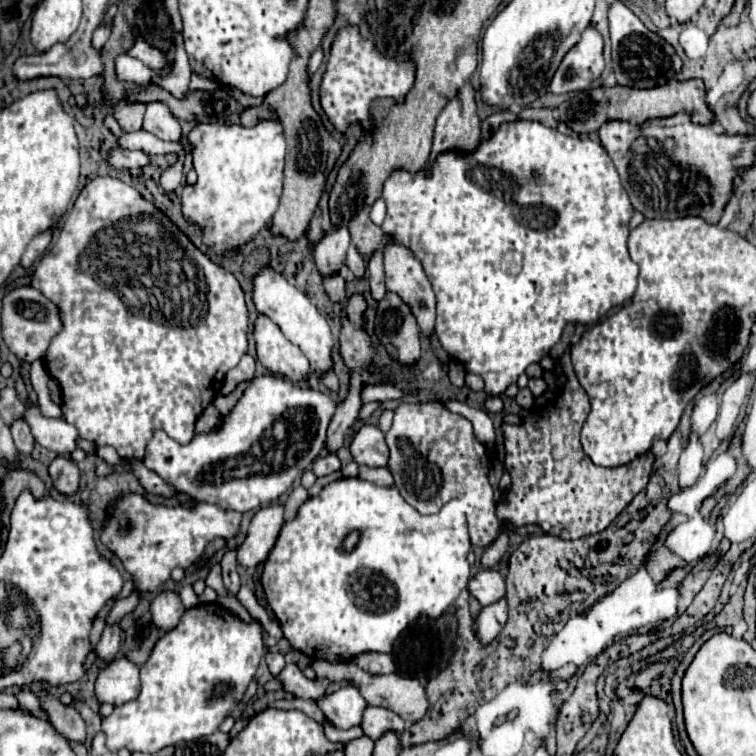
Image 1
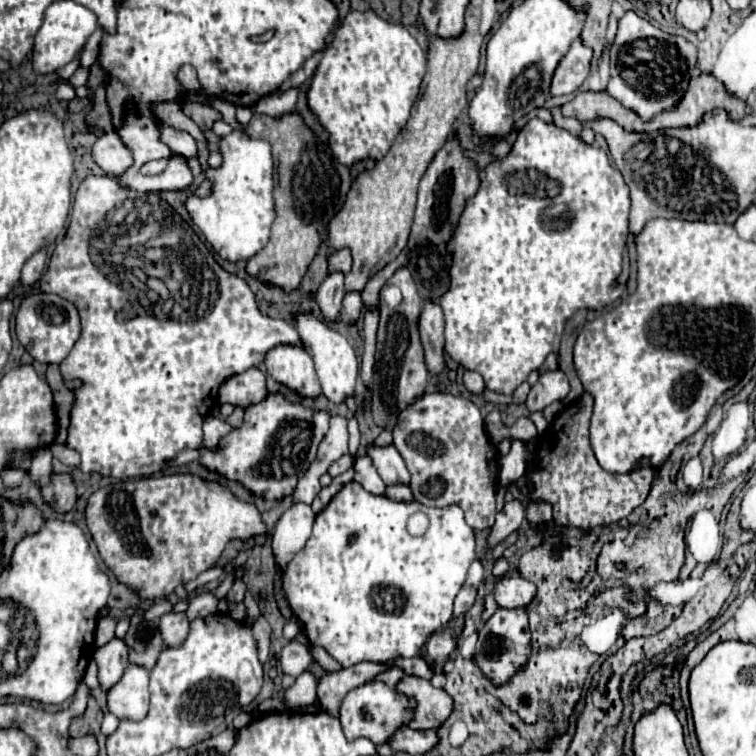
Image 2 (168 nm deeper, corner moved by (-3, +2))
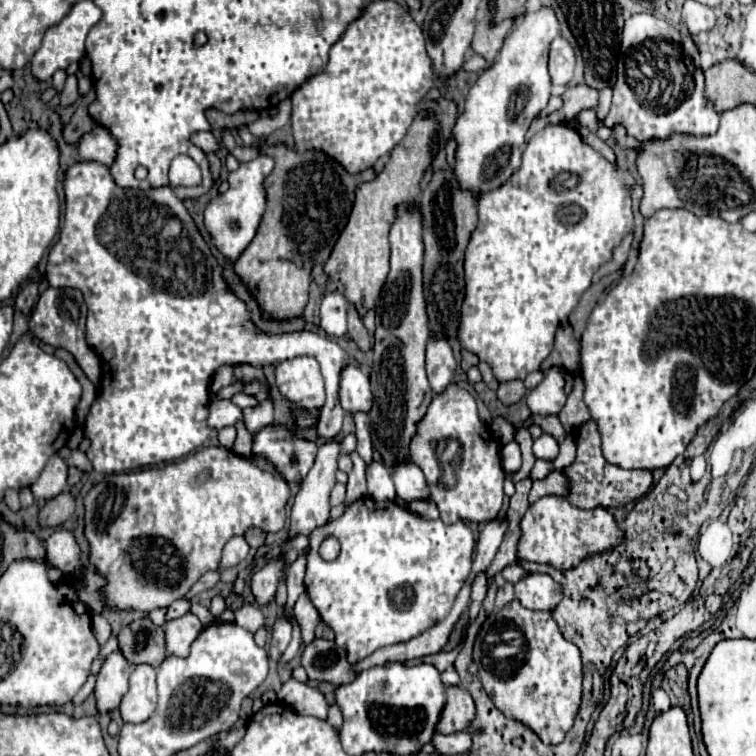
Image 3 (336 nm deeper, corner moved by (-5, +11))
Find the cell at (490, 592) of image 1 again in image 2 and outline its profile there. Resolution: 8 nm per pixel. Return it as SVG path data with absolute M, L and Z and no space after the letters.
M502 576L494 586L494 598L502 608L524 608L536 594L536 586L524 578Z

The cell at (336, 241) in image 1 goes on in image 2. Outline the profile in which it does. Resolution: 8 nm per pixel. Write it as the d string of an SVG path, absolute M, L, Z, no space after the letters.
M330 272L316 290L316 302L328 320L336 320L340 316L342 298L344 298L344 274Z

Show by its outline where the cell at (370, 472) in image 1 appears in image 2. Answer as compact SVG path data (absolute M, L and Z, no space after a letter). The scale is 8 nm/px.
M388 484L386 486L386 496L388 498L398 498L398 500L404 500L404 502L414 500L412 492L410 492L410 488L406 484Z

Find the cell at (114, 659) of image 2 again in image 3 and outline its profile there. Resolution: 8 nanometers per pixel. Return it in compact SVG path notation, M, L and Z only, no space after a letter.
M114 651L104 661L96 681L96 689L94 689L98 713L110 713L118 709L122 697L128 691L130 673L132 673L132 665L124 661L124 655L120 651Z

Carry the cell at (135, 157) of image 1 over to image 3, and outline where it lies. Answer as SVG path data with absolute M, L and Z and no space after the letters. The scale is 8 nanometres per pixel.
M96 127L90 133L84 133L78 143L80 143L80 157L84 161L96 161L106 167L112 165L118 145L104 127Z

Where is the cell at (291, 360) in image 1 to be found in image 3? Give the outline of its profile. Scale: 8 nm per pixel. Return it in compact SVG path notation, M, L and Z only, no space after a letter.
M314 357L286 359L276 365L276 385L288 401L308 411L322 409L326 403L324 379Z

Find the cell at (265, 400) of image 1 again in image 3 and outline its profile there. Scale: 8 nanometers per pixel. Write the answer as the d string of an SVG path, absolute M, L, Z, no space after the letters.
M272 427L256 435L252 451L272 461L288 483L300 483L314 465L318 445L298 439L284 427Z

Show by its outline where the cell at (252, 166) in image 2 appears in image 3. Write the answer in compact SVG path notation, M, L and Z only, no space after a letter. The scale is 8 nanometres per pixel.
M258 157L254 161L242 163L238 171L232 171L228 175L228 183L230 183L228 191L212 199L204 211L206 231L212 235L216 249L230 261L236 261L256 235L256 229L264 215L264 205L266 205L266 193L264 193L262 181L272 171L272 167L274 167L274 161L270 157Z

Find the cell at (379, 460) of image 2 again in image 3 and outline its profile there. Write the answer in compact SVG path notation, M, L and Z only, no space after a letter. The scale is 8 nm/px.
M404 461L404 465L396 465L394 473L394 485L396 485L396 493L398 497L402 497L404 501L418 501L418 499L430 499L430 487L422 475L422 471L412 463L412 461Z

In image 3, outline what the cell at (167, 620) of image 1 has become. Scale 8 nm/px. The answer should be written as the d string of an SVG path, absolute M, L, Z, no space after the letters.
M186 613L178 619L164 623L164 631L168 653L176 657L188 657L192 643L202 633L202 623L194 613Z

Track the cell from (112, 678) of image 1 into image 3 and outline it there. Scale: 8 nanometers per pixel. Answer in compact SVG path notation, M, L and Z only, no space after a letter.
M138 665L130 677L130 689L120 703L124 723L144 723L156 709L156 669Z

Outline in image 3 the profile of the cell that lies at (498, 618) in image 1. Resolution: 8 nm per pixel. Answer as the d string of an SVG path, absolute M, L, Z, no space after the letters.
M518 599L496 615L494 633L474 645L478 677L492 703L510 719L534 731L546 745L564 741L582 703L582 653L566 641L552 613L530 611Z

